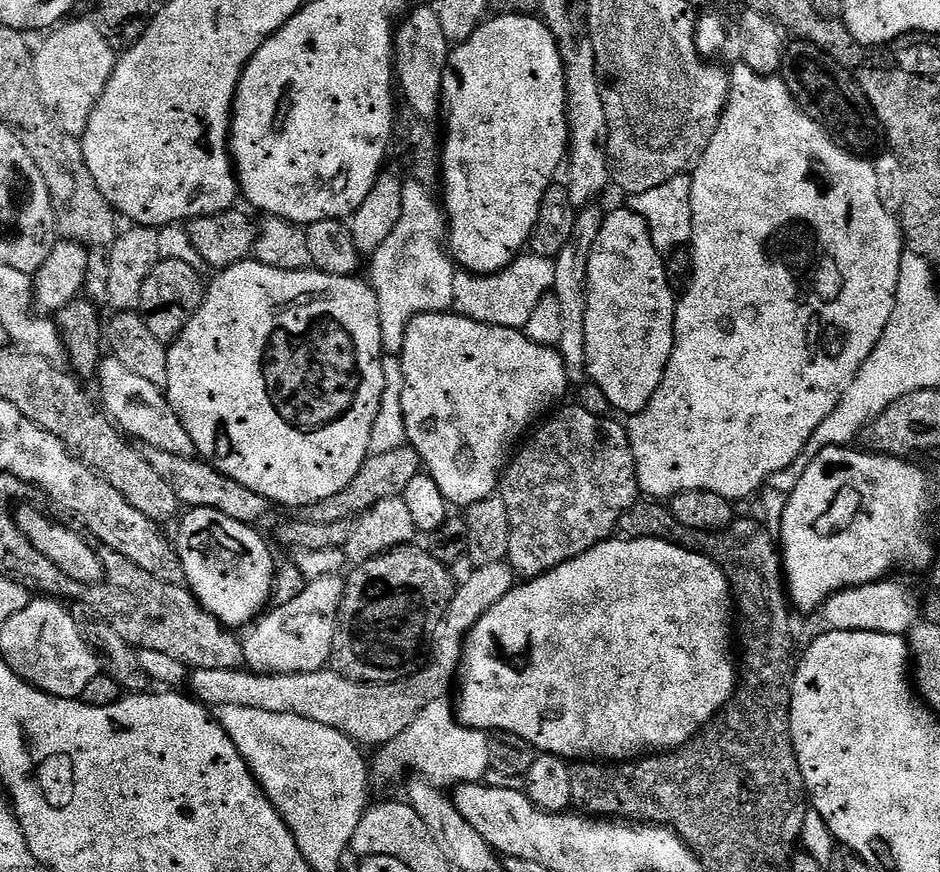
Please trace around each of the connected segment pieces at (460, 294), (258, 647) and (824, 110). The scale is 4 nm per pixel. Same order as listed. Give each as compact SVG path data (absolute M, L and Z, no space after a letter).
M521 254L513 264L489 276L457 271L452 308L455 315L465 316L474 322L523 330L526 322L530 322L530 314L534 314L538 302L542 302L542 298L552 292L553 286L553 261L541 256Z
M340 574L309 580L298 598L265 611L255 621L248 640L246 636L243 641L247 667L264 676L310 674L327 669L336 641L336 625L340 623L345 583L345 577Z
M793 39L784 52L779 75L800 110L823 128L841 148L861 158L875 158L885 151L884 127L878 122L858 82L838 62L805 40Z

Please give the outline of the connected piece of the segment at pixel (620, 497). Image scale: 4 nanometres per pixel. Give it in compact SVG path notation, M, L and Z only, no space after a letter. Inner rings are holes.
M579 406L563 408L548 418L553 420L545 419L535 429L536 437L511 457L498 488L510 514L510 550L506 560L520 578L554 570L554 566L562 566L562 562L570 562L609 539L619 529L622 514L642 496L627 427L608 416L587 413Z

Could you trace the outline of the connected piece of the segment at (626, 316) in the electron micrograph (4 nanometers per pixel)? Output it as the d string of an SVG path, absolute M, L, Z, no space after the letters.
M627 206L609 211L602 222L598 242L588 259L588 305L586 306L586 362L591 383L606 394L617 412L635 414L654 398L676 341L677 297L668 285L665 257L654 246L650 230L638 213Z

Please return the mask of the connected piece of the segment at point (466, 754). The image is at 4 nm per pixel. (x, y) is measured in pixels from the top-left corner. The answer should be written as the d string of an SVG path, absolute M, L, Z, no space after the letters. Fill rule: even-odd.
M448 696L438 698L438 702L430 702L430 706L426 706L426 710L422 710L422 714L418 714L418 718L414 718L414 722L410 722L410 726L406 730L402 730L402 734L398 734L398 738L394 738L389 744L383 745L379 749L380 752L370 764L370 772L373 777L376 776L380 780L396 780L399 776L407 777L408 771L413 768L413 773L419 774L423 779L437 786L455 786L457 784L475 784L485 779L484 775L490 772L490 746L488 745L489 737L485 735L481 729L467 728L460 723L458 719L457 709L454 707L453 701Z

